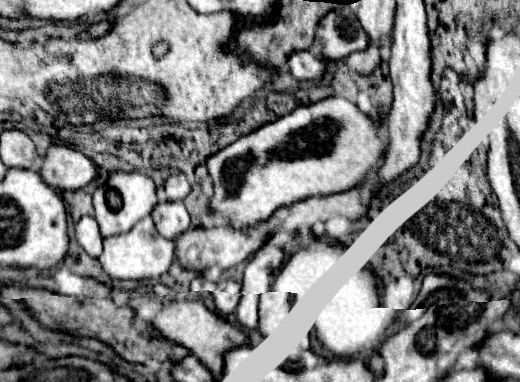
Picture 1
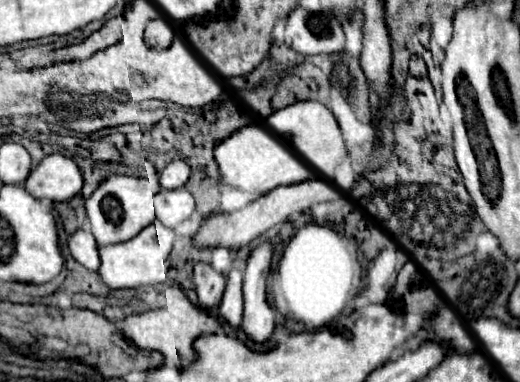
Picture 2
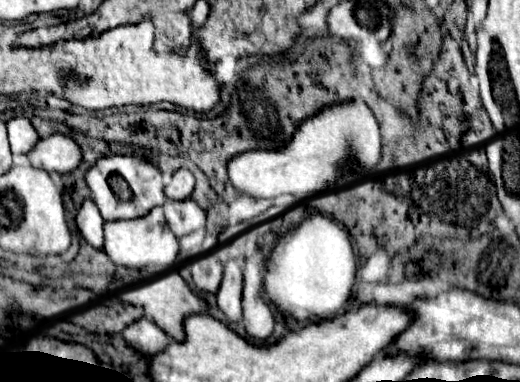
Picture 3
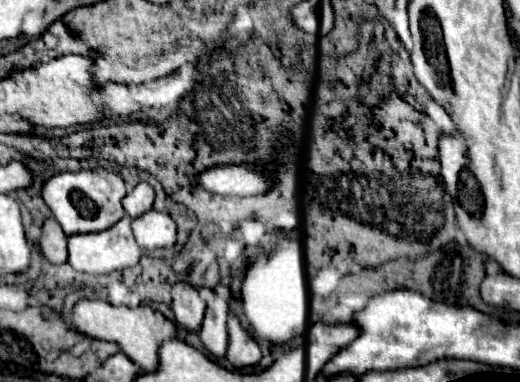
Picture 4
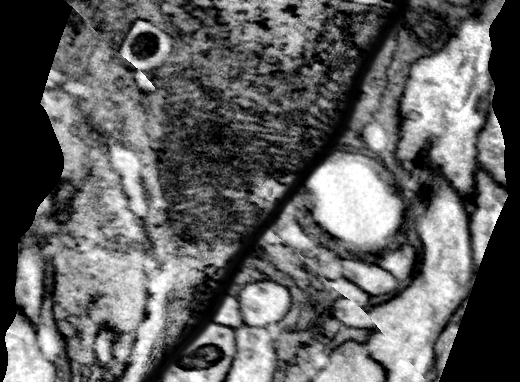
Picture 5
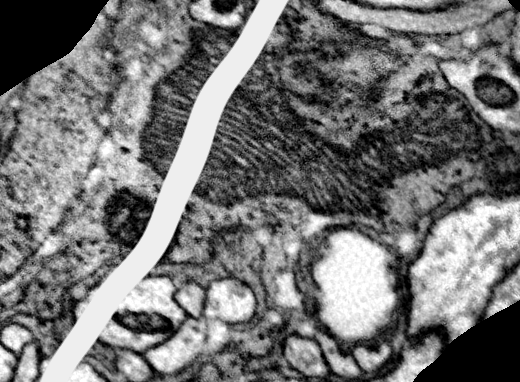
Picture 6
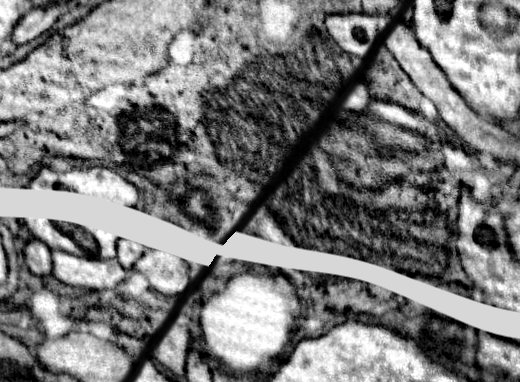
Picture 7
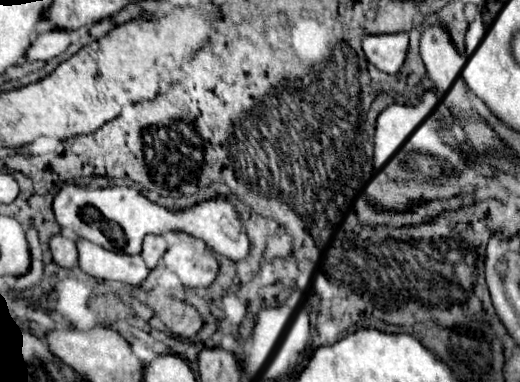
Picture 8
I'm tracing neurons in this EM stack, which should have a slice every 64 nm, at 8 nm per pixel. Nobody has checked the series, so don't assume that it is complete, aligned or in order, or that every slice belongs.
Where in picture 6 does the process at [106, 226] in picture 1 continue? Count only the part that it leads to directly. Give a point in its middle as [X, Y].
[140, 317]

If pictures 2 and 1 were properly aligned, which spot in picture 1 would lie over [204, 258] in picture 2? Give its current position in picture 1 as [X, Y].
[197, 273]

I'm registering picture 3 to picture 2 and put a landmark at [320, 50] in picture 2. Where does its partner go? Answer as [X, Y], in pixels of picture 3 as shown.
[361, 39]

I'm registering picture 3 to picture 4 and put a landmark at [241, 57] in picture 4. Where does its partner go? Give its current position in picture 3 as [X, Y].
[283, 54]

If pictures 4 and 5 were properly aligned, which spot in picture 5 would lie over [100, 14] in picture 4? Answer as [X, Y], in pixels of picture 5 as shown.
[66, 273]

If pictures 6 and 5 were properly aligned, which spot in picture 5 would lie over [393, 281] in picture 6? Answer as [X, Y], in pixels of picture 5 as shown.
[387, 187]

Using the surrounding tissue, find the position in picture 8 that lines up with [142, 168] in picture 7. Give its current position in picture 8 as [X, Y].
[165, 190]

